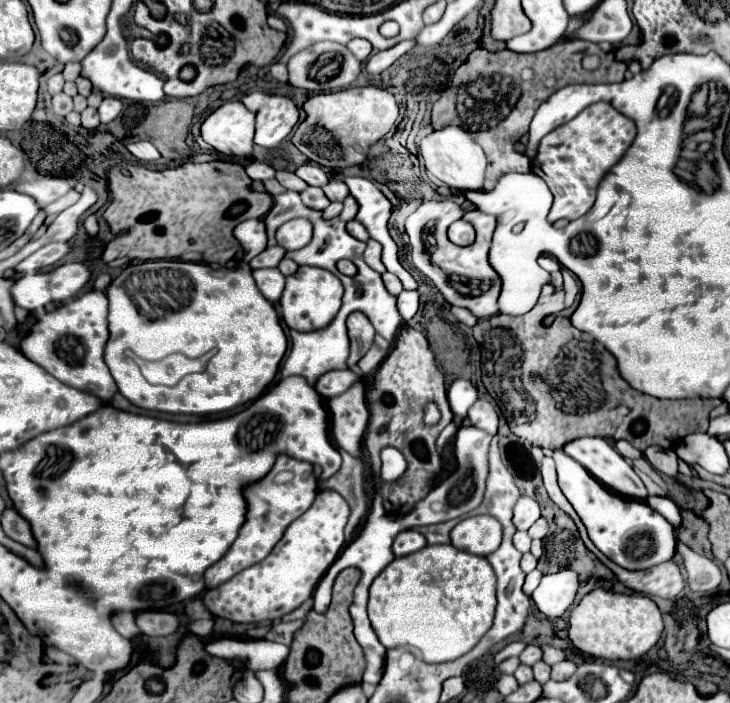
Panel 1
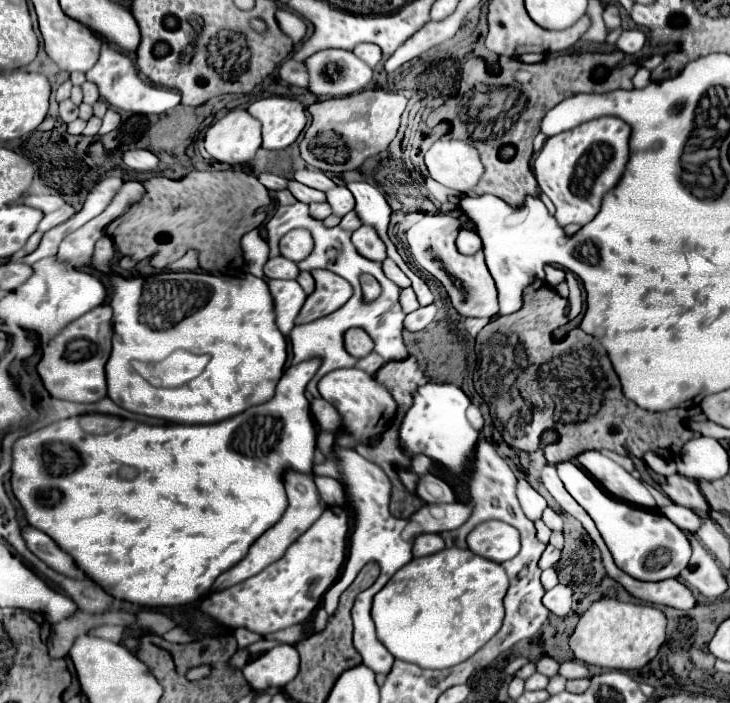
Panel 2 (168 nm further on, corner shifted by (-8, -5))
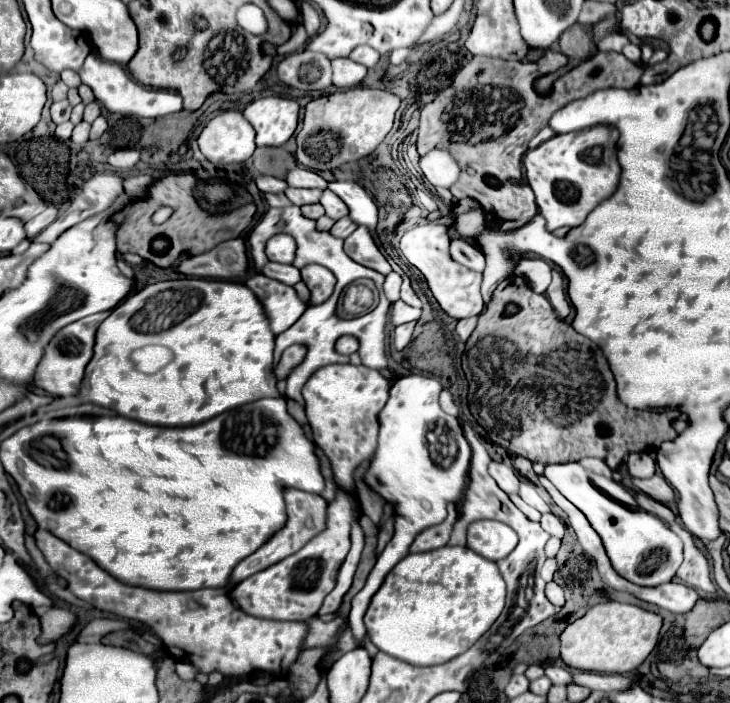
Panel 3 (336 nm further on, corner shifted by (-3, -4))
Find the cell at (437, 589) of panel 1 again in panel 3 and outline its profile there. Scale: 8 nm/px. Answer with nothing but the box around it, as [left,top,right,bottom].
[365,547,505,665]

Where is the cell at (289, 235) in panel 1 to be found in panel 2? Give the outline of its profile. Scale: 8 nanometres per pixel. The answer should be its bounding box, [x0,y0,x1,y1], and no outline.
[280,230,312,262]

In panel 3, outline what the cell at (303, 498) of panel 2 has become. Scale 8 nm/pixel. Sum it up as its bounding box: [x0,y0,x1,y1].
[229,487,327,585]

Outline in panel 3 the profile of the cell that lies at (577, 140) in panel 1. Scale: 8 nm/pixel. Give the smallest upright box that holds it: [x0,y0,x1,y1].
[523,125,621,231]

